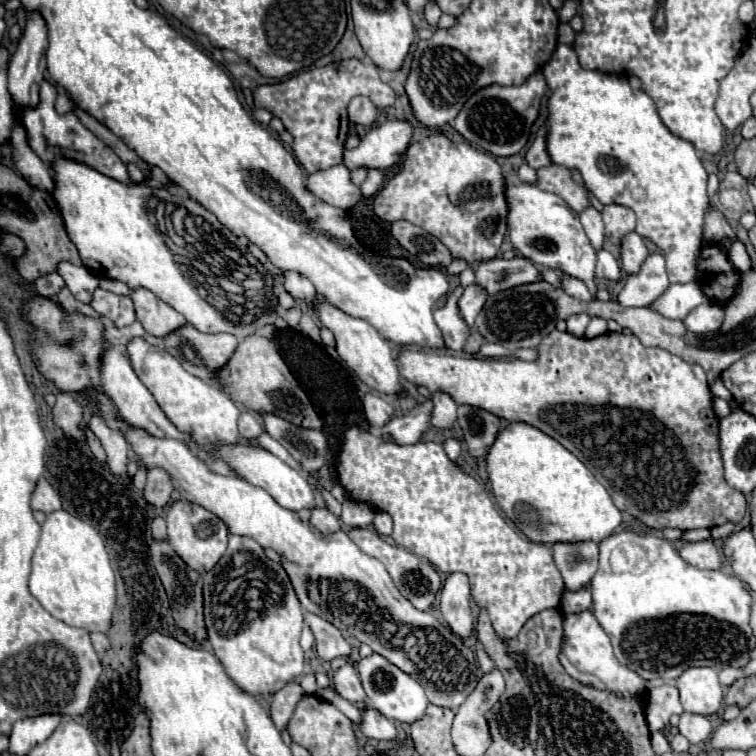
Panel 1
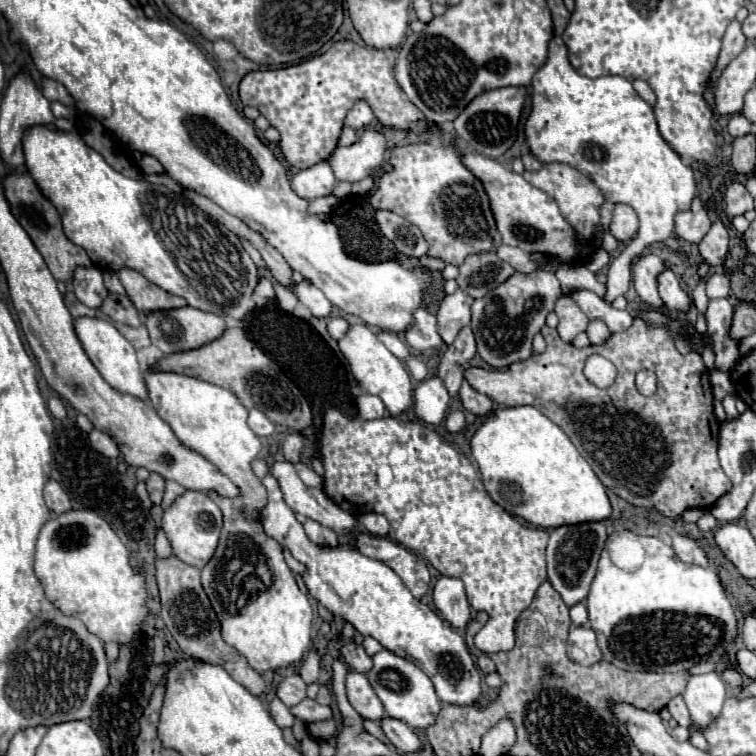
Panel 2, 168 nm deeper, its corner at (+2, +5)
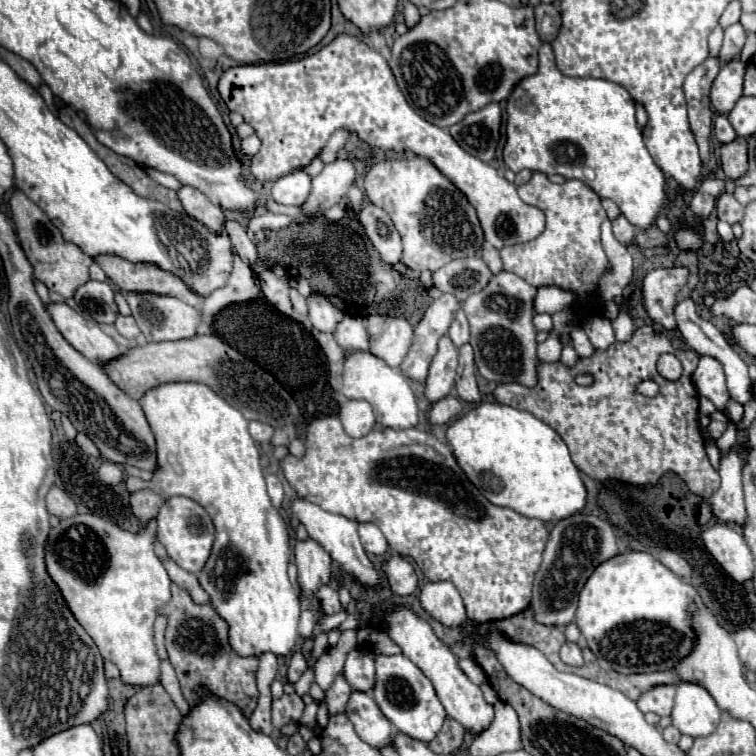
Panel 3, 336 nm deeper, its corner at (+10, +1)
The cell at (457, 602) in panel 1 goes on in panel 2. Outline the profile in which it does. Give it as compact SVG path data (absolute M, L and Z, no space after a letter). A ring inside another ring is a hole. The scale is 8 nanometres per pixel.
M439 577L433 589L433 603L455 629L463 629L471 621L471 607L459 577Z

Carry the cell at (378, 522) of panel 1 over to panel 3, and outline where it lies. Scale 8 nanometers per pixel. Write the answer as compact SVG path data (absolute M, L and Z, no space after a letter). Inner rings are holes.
M361 523L359 525L359 539L367 553L371 555L383 555L387 551L387 541L377 525L373 523Z

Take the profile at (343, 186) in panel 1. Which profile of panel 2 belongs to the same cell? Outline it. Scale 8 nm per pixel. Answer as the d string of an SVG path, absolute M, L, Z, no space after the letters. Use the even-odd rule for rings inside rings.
M327 161L323 163L317 163L309 169L303 169L303 171L297 171L293 177L291 177L291 185L293 185L293 191L299 195L299 197L305 197L305 199L315 199L315 197L323 197L323 195L331 195L333 189L337 187L337 177L331 169L331 165Z

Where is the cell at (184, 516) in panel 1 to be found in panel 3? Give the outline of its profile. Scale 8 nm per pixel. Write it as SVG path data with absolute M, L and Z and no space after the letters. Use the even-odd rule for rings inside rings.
M169 497L157 515L157 539L167 549L169 557L189 573L199 573L213 547L213 523L207 511L189 497Z

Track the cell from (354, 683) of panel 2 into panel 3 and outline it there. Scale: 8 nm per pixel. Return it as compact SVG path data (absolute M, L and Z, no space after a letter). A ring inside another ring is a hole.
M353 691L349 705L347 705L347 717L351 719L357 735L365 743L373 745L375 749L393 745L393 737L397 735L397 729L381 713L379 705L369 693Z

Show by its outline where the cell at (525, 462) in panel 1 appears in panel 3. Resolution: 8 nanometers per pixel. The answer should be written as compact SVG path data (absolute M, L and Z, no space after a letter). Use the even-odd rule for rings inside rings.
M479 403L467 415L453 421L447 429L447 441L453 449L453 455L469 481L493 503L499 507L509 507L525 517L535 517L541 521L557 521L579 513L585 505L585 485L579 477L579 469L569 457L569 449L563 439L541 419L529 411L519 411L501 403Z

